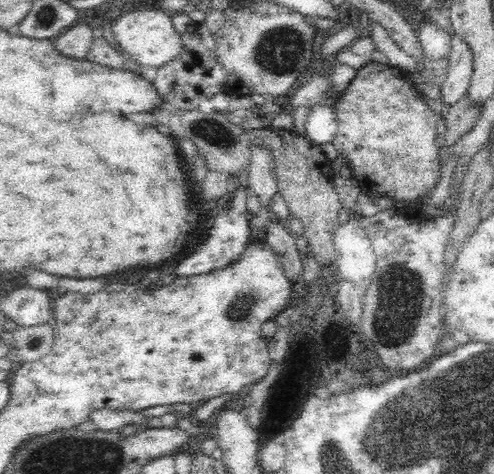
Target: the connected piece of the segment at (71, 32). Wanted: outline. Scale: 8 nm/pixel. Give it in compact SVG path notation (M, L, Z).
M79 24L54 37L53 42L61 55L82 60L89 54L94 37L95 31L89 24Z

